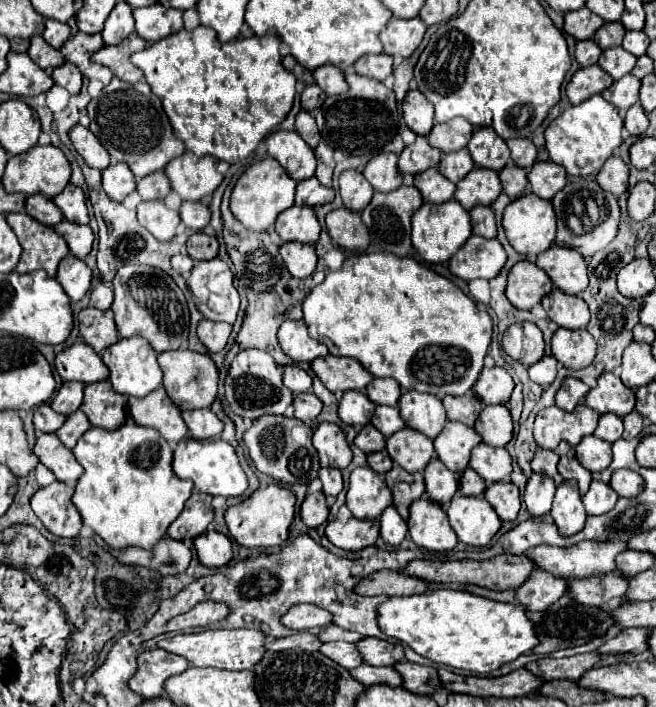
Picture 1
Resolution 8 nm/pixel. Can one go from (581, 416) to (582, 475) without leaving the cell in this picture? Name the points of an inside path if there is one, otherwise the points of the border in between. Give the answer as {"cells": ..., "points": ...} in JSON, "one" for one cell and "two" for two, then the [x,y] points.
{"cells":"two","points":[[557,451],[558,445],[562,441],[567,442],[567,444],[570,444],[575,449]]}

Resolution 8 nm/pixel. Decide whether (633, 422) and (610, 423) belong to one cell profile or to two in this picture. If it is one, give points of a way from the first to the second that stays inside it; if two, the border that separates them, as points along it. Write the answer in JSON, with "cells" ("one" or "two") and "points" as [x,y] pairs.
{"cells":"two","points":[[622,419],[624,424],[624,432],[622,435],[622,439]]}

